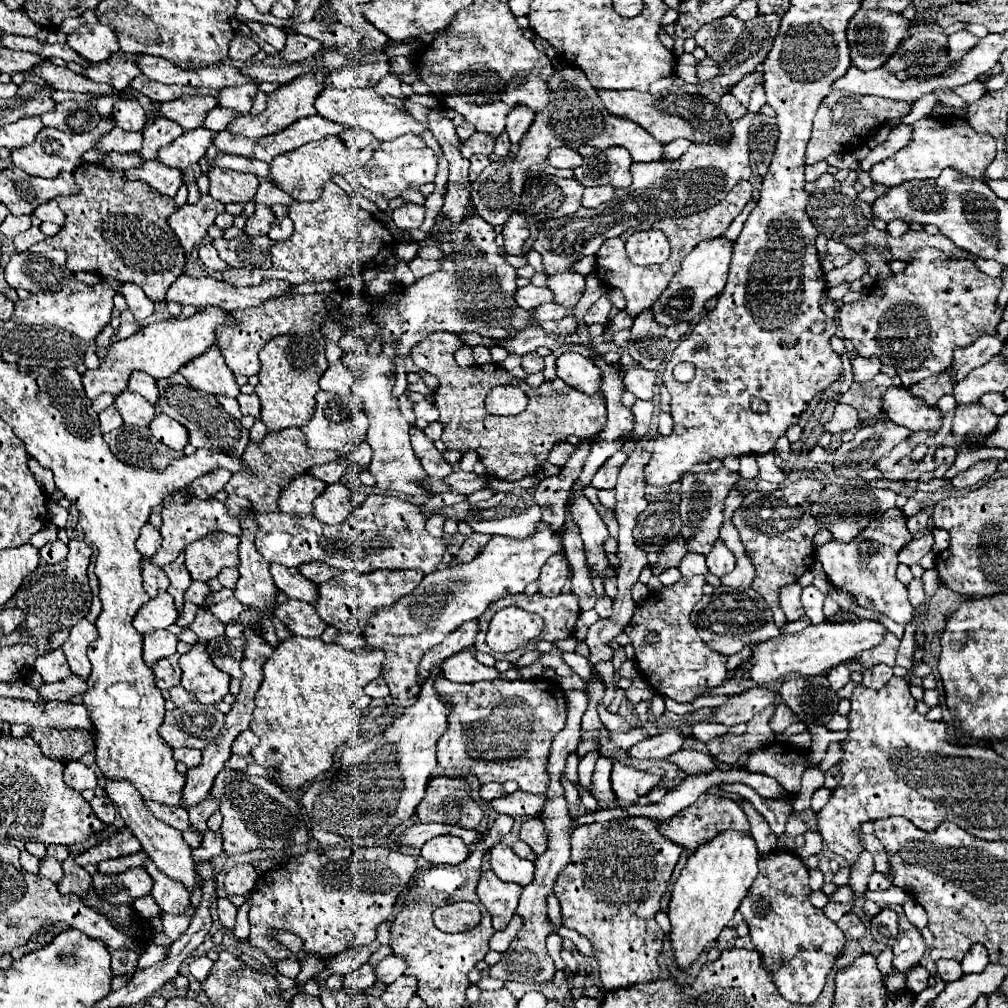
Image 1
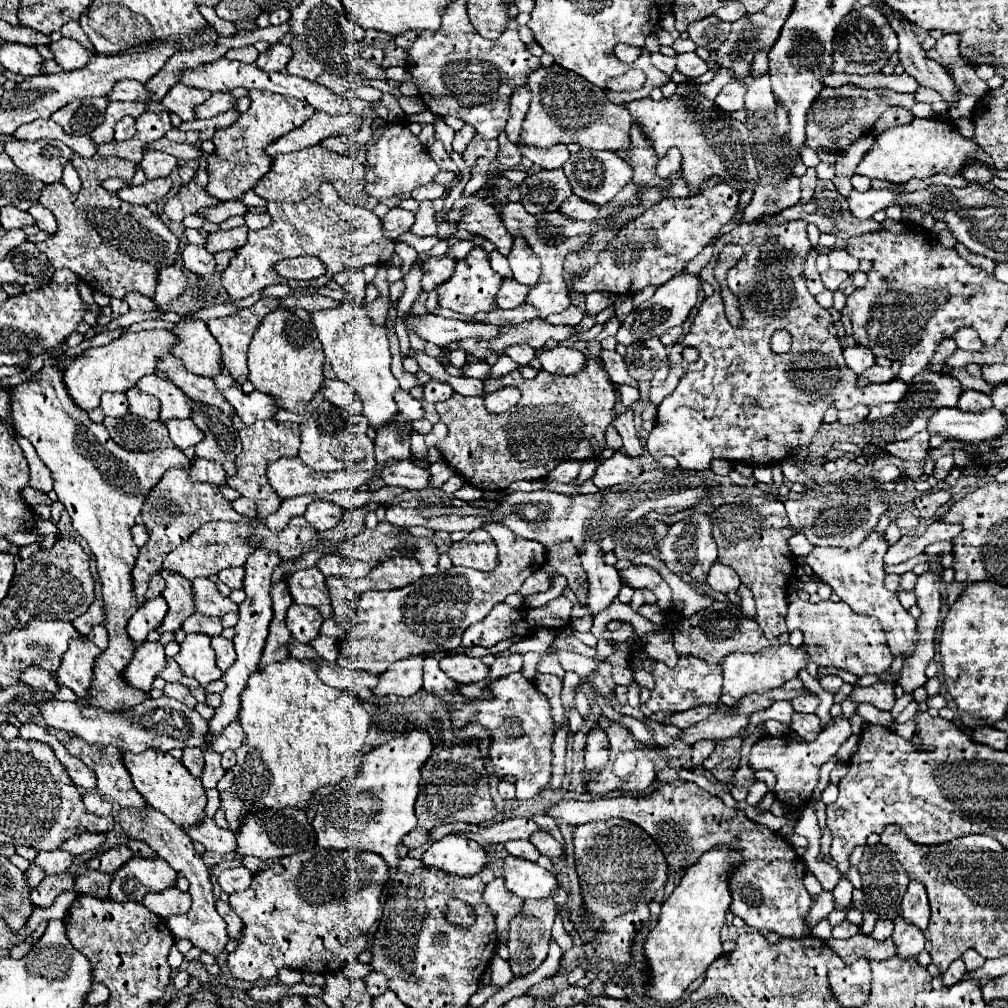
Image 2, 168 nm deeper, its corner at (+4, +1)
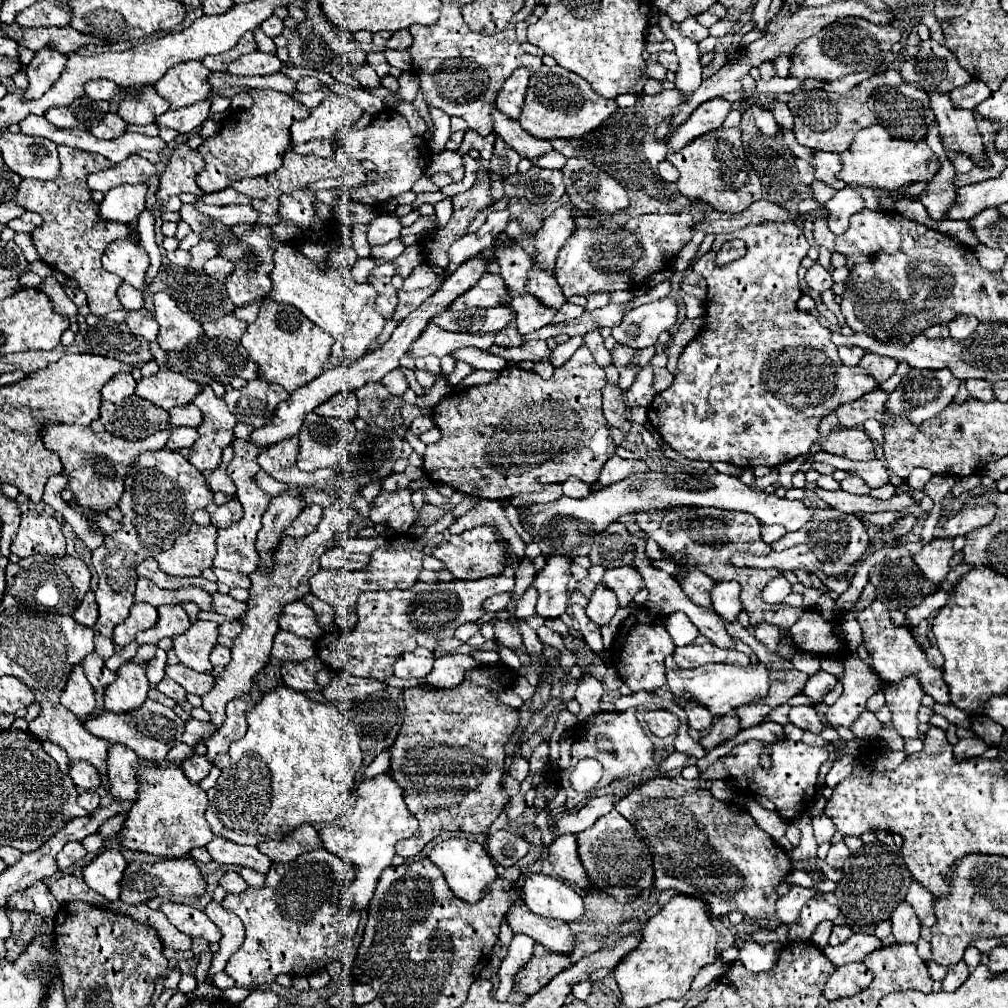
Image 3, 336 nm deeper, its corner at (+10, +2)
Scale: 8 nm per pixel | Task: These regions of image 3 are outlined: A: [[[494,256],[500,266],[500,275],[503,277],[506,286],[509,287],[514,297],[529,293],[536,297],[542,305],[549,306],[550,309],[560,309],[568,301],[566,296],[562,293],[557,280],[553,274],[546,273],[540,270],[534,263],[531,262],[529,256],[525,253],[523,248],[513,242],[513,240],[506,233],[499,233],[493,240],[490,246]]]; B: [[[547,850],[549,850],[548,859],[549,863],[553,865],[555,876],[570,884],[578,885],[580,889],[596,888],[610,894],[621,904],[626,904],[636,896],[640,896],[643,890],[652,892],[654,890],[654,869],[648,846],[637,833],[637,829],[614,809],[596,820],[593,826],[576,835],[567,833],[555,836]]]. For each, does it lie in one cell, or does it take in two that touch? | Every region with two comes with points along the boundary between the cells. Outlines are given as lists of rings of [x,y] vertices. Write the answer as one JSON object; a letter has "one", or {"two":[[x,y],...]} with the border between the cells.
{"A":{"two":[[534,265],[527,272],[527,280],[524,286],[526,292]]},"B":{"two":[[576,835],[575,841],[578,858],[584,872],[594,883],[595,887]]}}

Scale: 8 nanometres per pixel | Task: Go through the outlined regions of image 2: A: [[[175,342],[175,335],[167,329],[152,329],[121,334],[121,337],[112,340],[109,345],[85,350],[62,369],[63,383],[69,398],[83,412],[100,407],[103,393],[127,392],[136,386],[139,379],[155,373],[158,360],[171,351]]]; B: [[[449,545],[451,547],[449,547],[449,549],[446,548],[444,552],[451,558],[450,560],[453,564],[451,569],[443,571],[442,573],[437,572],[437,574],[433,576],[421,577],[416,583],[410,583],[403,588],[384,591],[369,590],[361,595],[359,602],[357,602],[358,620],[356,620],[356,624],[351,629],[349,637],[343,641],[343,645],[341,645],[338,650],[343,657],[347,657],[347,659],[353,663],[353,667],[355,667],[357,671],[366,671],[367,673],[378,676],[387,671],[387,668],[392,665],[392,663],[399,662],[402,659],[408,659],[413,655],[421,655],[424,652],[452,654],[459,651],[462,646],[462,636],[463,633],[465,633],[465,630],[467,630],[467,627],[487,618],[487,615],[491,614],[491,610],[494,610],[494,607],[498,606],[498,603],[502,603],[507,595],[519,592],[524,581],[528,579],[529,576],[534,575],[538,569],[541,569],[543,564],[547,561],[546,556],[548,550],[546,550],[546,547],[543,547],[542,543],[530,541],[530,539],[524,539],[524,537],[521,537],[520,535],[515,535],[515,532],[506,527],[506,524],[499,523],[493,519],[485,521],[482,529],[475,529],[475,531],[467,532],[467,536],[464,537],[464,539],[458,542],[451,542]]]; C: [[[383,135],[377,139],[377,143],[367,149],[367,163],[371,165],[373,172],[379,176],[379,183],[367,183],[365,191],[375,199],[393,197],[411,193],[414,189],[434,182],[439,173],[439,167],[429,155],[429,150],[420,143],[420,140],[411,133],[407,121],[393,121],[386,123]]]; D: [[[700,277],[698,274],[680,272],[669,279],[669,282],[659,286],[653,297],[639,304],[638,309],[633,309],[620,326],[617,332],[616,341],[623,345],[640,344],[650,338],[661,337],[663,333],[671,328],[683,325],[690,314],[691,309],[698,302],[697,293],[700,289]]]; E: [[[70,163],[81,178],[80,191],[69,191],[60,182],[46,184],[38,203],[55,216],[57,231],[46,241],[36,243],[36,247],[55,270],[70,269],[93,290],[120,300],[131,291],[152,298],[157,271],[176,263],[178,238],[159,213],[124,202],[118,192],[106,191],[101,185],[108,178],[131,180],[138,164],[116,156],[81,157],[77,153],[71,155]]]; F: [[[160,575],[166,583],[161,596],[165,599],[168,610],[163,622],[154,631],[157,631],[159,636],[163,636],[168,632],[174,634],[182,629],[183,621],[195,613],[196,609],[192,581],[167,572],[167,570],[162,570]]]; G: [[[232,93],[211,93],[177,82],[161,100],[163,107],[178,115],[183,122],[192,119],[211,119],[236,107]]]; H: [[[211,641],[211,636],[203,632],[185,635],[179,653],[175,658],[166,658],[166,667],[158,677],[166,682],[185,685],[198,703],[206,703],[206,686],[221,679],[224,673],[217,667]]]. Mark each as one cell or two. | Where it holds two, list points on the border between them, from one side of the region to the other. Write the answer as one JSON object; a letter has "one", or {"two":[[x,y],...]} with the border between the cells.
{"A":"one","B":{"two":[[482,529],[491,535],[497,549],[497,565],[487,571],[462,565],[453,566]]},"C":"one","D":"one","E":"one","F":"one","G":{"two":[[212,94],[194,109],[192,112],[194,118]]},"H":{"two":[[174,658],[174,661],[181,670],[196,680],[197,686],[191,690]]}}

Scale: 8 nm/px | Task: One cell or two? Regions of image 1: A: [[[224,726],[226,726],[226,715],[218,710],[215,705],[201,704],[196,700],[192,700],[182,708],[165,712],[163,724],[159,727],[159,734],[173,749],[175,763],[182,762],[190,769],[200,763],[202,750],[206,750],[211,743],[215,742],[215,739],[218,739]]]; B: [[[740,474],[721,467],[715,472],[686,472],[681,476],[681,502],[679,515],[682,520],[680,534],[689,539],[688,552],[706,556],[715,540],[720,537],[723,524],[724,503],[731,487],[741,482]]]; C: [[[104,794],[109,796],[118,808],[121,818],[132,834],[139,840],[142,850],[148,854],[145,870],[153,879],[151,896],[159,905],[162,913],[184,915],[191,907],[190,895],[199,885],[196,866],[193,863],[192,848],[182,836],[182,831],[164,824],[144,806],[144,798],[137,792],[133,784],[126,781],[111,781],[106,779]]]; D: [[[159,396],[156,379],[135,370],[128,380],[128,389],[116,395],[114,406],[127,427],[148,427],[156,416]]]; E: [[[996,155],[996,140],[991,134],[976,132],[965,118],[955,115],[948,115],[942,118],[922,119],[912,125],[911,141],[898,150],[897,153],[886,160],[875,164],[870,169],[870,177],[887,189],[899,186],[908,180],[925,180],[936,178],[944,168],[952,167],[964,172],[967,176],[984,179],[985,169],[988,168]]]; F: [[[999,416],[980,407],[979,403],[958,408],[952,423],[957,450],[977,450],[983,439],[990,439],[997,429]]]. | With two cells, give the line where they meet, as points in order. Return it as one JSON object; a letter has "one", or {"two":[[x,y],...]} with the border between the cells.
{"A":{"two":[[173,749],[185,746],[201,751]]},"B":"one","C":{"two":[[148,859],[160,871],[179,882],[189,895]]},"D":{"two":[[127,389],[143,395],[155,405]]},"E":"one","F":"one"}

